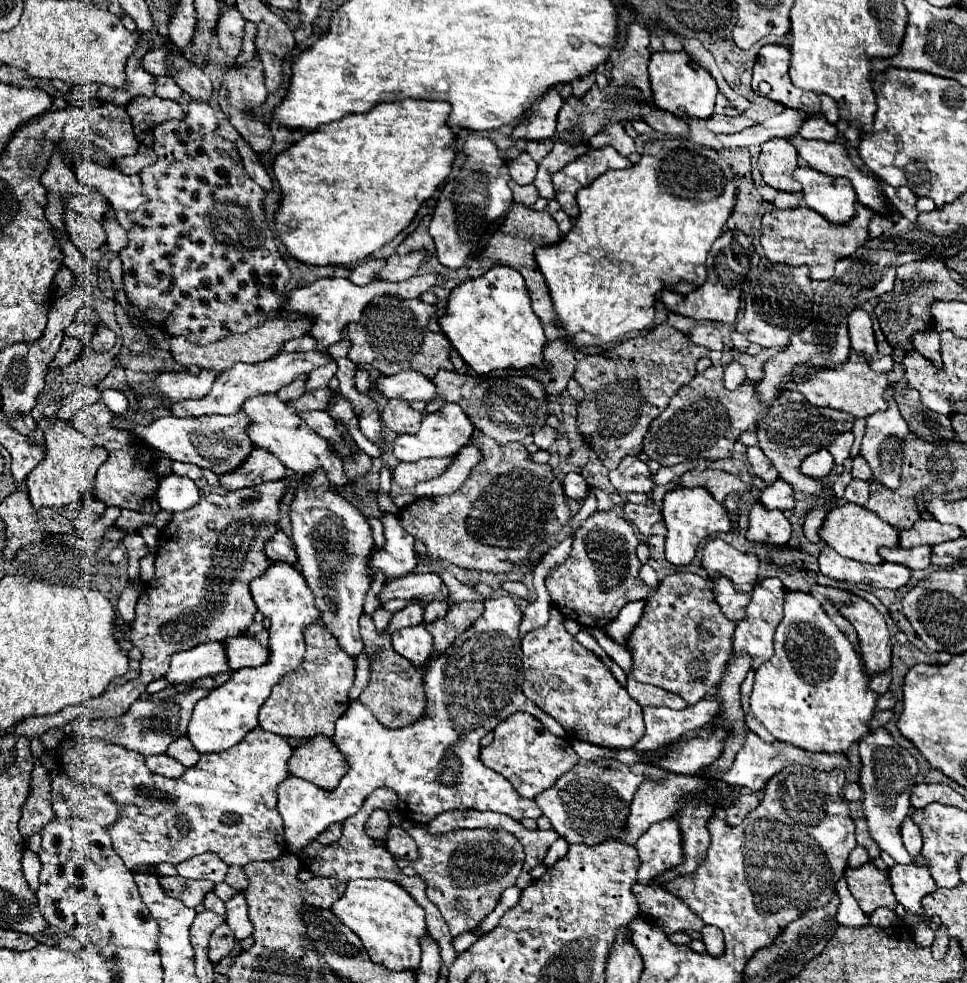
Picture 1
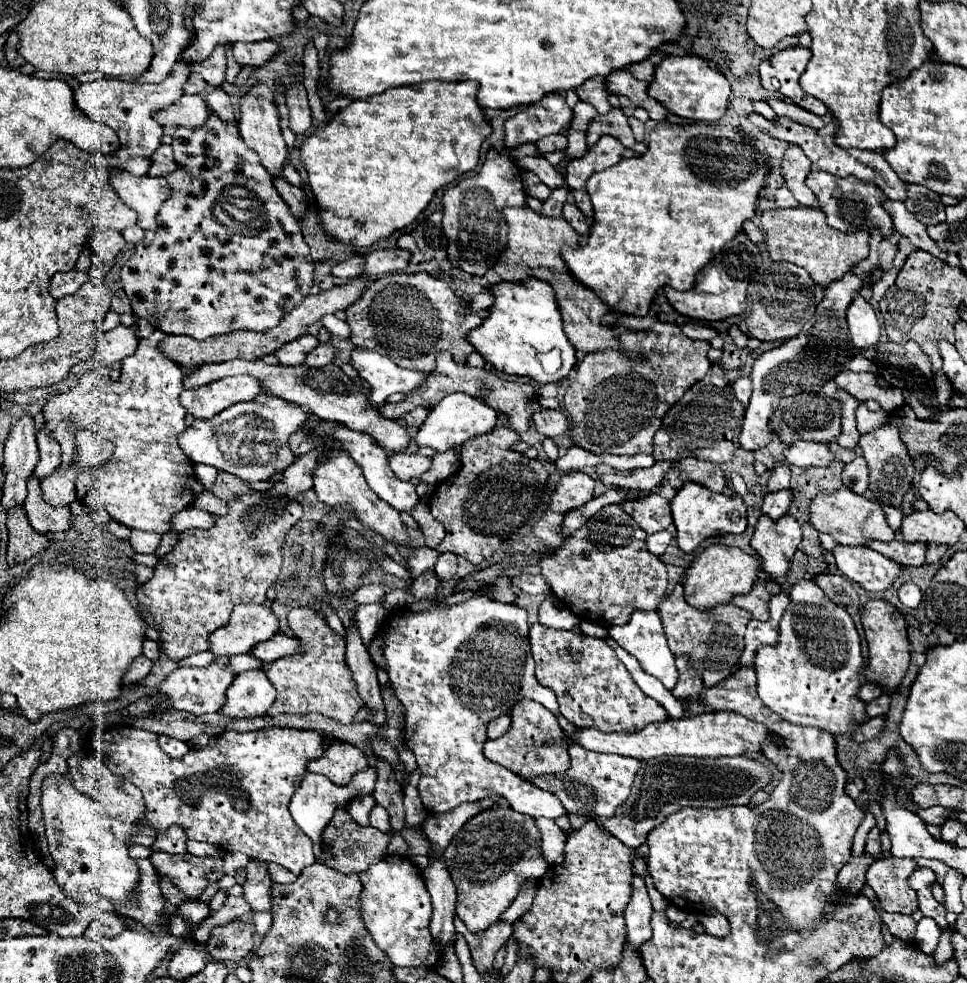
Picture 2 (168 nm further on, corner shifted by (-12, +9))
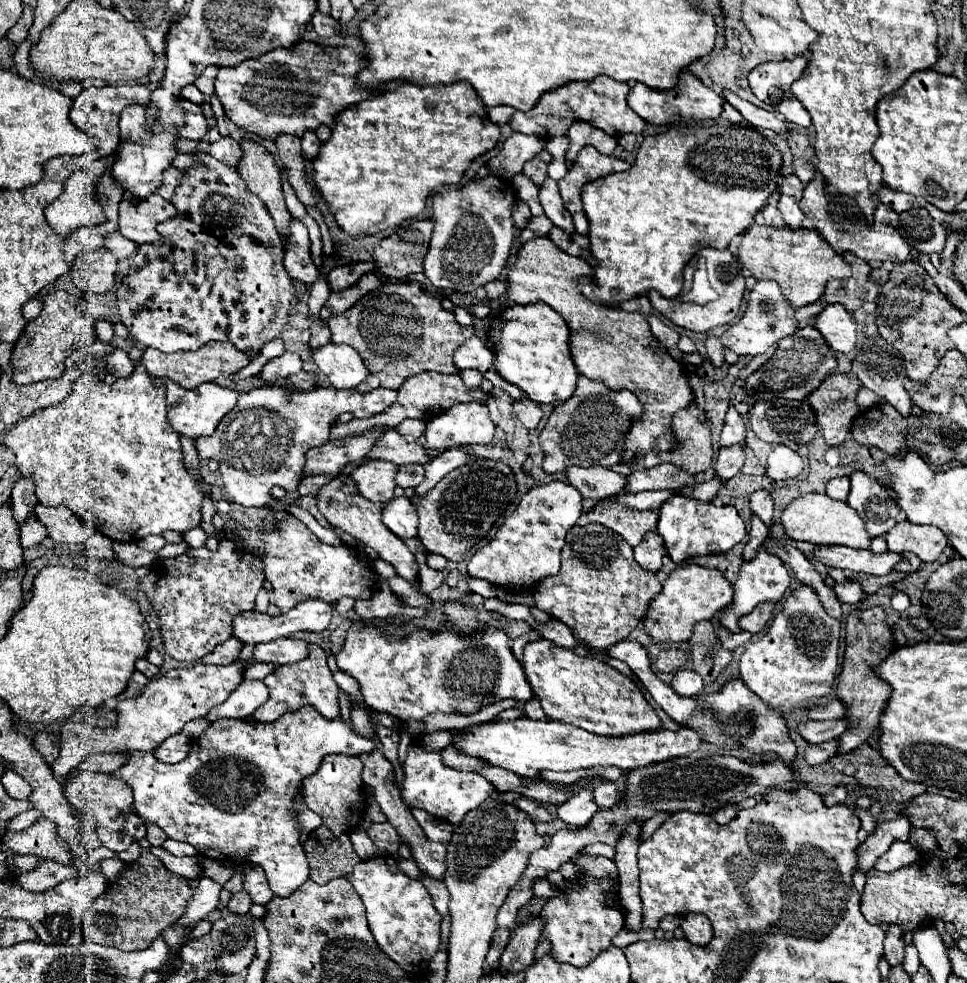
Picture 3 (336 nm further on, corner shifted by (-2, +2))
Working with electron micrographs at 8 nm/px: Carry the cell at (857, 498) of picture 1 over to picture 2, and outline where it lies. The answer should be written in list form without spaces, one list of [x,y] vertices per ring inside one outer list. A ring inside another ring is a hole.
[[[883,507],[885,511],[885,517],[887,517],[887,523],[893,527],[893,529],[899,529],[901,527],[901,519],[903,519],[903,513],[901,509],[895,509],[895,507]]]

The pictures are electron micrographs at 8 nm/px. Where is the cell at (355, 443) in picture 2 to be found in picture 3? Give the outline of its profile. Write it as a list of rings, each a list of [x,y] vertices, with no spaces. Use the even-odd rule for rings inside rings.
[[[397,496],[389,502],[385,502],[381,520],[399,538],[415,538],[417,536],[417,512],[407,496]]]

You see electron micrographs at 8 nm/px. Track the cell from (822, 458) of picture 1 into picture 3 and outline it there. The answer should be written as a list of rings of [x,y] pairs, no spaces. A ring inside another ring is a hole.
[[[775,446],[767,460],[767,476],[775,480],[795,478],[803,472],[803,458],[789,446]]]

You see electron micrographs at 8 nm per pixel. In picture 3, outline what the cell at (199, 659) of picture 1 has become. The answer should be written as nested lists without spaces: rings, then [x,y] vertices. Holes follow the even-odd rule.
[[[307,600],[297,604],[293,610],[279,614],[279,616],[269,616],[269,614],[261,614],[255,610],[249,612],[241,612],[233,618],[233,636],[243,642],[243,644],[259,644],[259,642],[269,642],[269,640],[277,640],[277,638],[285,638],[291,636],[295,632],[301,630],[309,630],[309,632],[323,632],[329,626],[331,614],[333,614],[333,604],[323,602],[323,600]]]

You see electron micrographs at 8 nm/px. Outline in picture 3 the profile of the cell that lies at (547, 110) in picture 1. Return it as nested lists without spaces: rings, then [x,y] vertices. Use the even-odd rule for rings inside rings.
[[[513,132],[505,142],[501,152],[489,160],[489,166],[495,170],[505,170],[503,176],[511,178],[517,172],[523,170],[523,164],[535,156],[537,152],[541,152],[545,148],[545,138],[541,136],[527,136],[527,134],[519,134]]]

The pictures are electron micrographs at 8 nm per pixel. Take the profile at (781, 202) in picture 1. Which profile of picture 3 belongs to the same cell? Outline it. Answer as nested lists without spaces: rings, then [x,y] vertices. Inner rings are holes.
[[[767,204],[763,208],[763,216],[765,216],[765,224],[769,224],[769,226],[785,226],[779,208],[773,206],[773,204]]]

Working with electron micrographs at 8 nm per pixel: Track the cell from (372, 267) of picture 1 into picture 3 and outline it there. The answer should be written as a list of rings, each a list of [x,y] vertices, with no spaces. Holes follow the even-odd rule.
[[[291,218],[289,234],[283,238],[283,244],[285,244],[285,268],[287,268],[289,276],[293,276],[295,280],[305,282],[305,284],[317,282],[321,272],[311,262],[309,232],[299,218]]]

